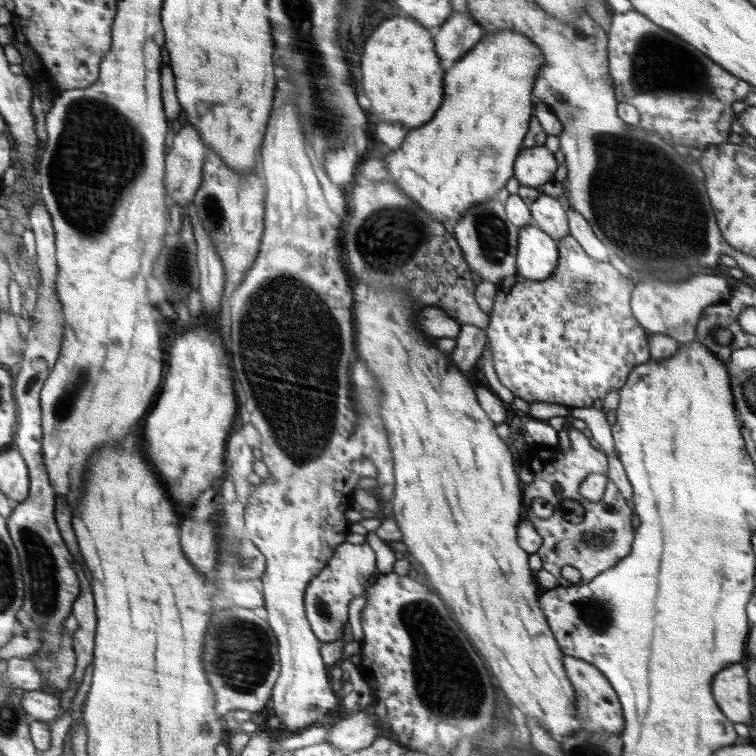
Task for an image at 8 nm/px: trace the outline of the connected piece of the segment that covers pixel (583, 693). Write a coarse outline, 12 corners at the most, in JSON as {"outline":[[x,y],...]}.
{"outline":[[564,655],[580,728],[624,730],[610,681],[593,664]]}

